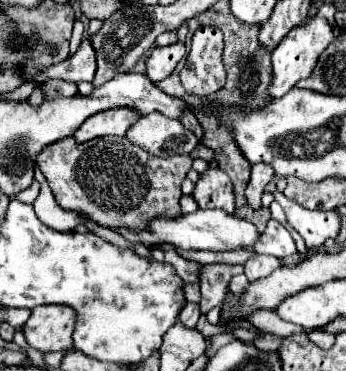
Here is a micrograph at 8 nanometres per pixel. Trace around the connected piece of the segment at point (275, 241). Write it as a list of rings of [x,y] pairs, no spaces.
[[[273,218],[267,223],[267,228],[261,234],[261,238],[253,246],[245,246],[245,250],[255,252],[255,254],[271,254],[275,258],[285,258],[297,252],[295,240],[289,234],[289,230]]]

